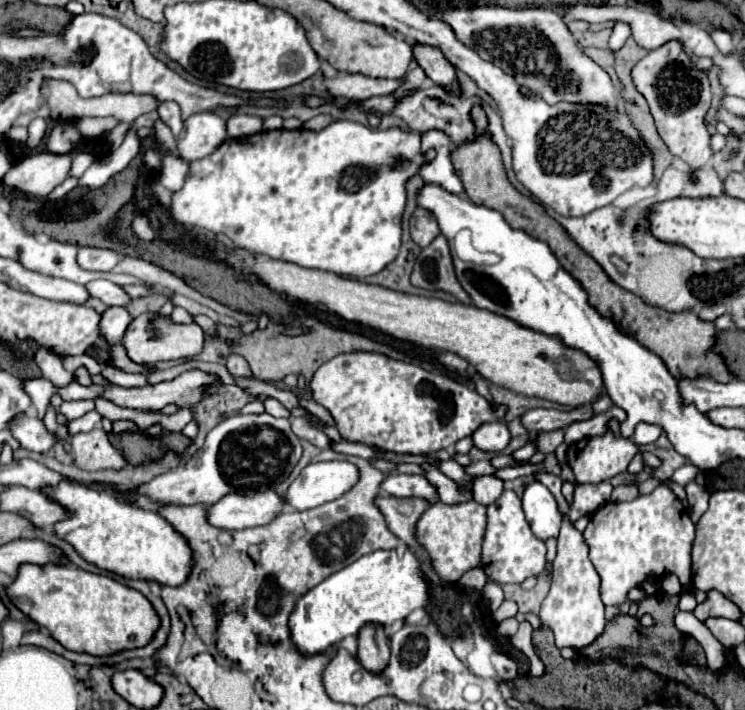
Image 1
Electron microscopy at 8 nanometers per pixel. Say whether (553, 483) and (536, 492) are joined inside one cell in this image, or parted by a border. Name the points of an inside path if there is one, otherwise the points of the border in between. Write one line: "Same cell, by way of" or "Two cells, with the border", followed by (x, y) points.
Two cells, with the border (534, 478), (542, 482), (557, 500), (562, 521), (560, 533), (556, 539)

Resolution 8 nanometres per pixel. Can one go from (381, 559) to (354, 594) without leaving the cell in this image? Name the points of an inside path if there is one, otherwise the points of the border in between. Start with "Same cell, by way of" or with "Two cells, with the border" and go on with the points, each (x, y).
Same cell, by way of (350, 581), (353, 594)

